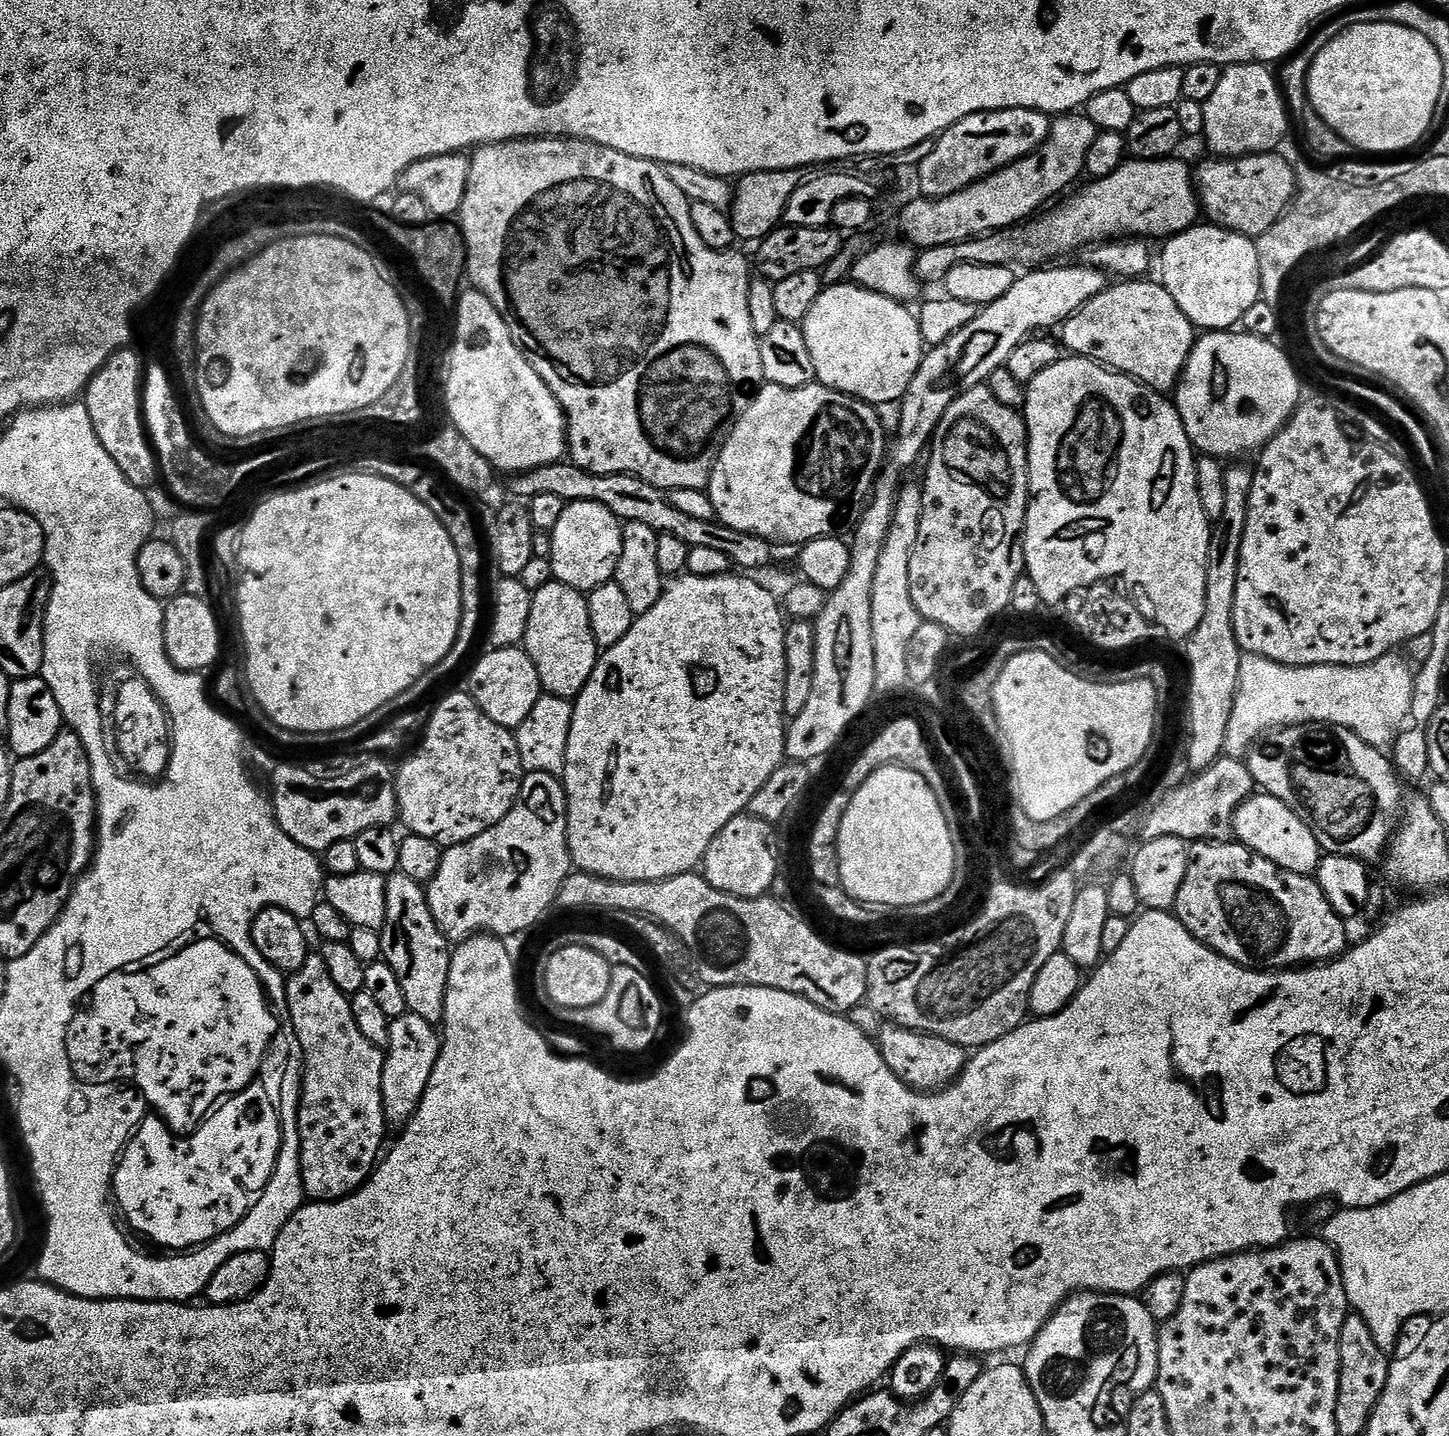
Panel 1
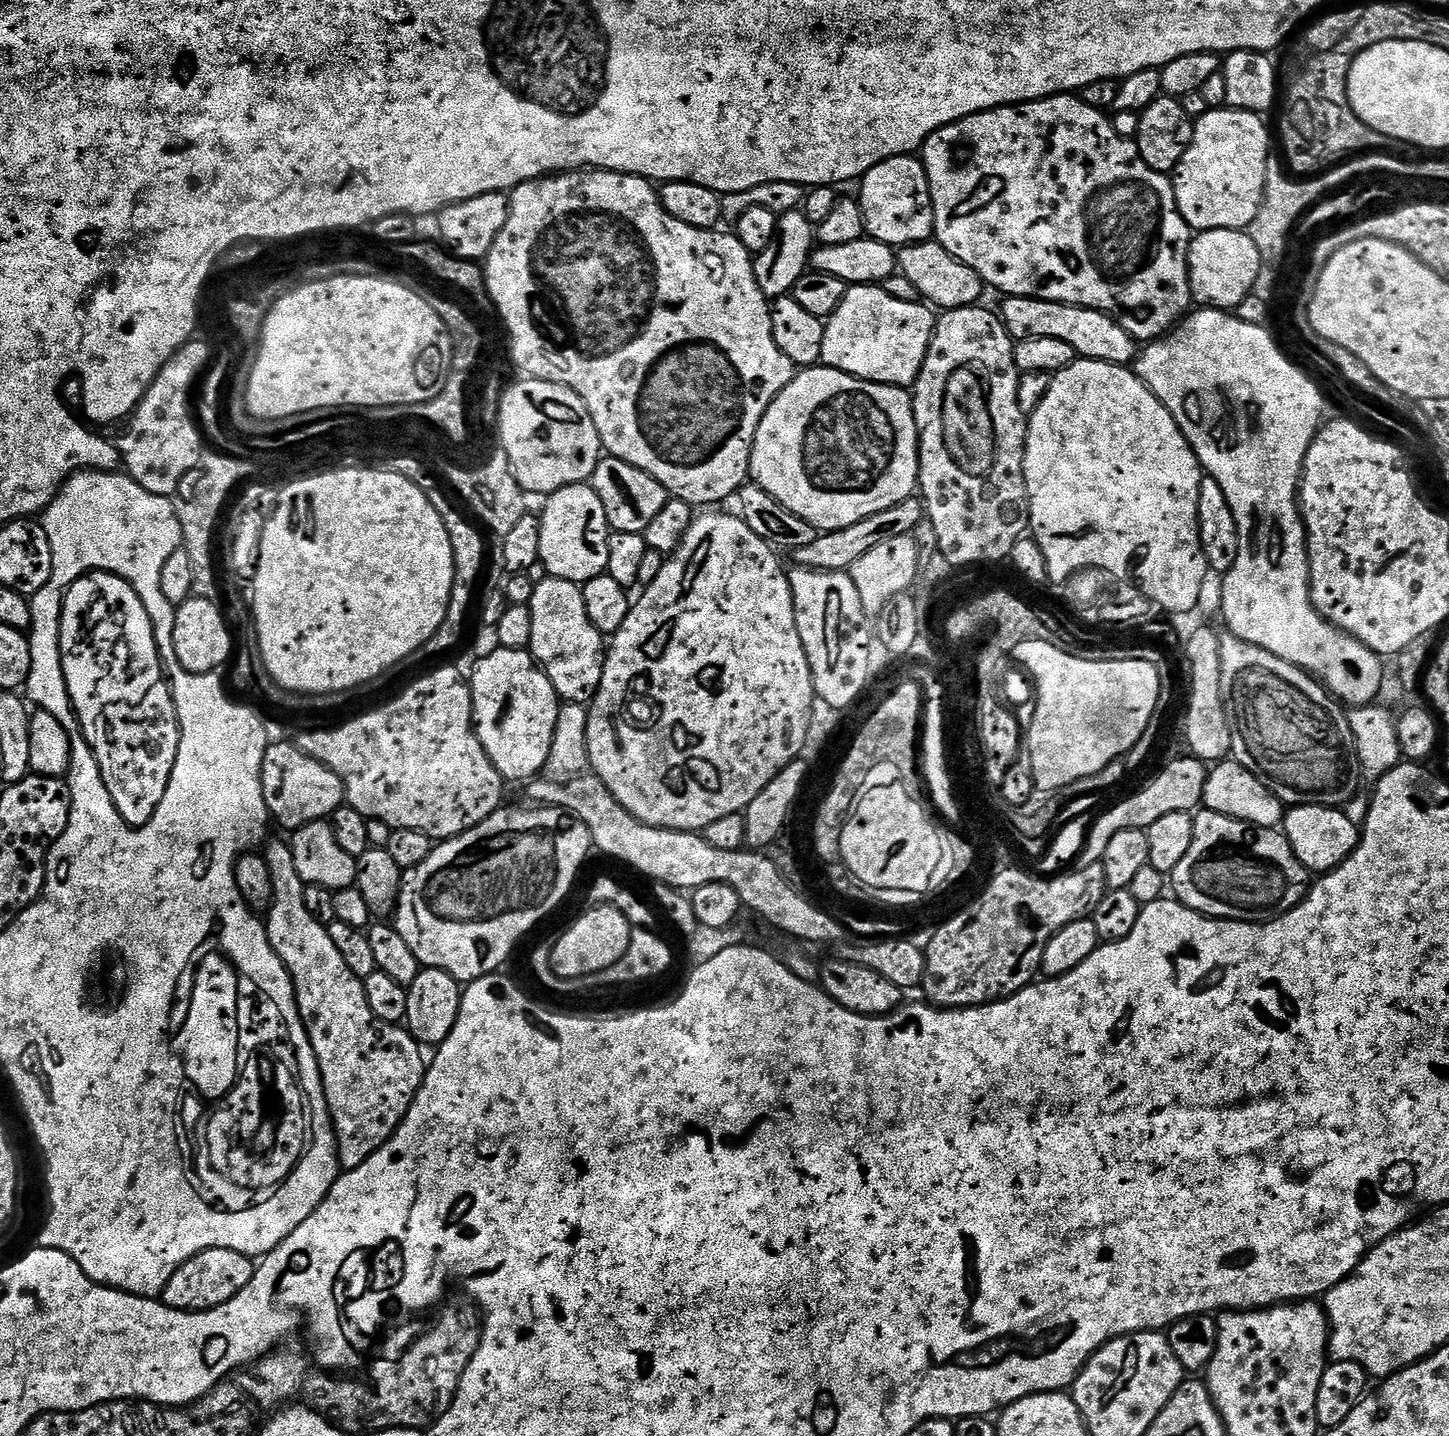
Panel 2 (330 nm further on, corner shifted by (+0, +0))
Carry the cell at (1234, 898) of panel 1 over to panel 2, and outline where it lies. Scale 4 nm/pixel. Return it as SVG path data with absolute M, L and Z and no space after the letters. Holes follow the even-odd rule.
M1207 810L1195 813L1194 842L1190 842L1190 850L1170 873L1170 888L1176 891L1173 892L1175 899L1190 910L1216 920L1245 920L1251 924L1286 914L1300 904L1309 887L1310 873L1298 862L1283 831L1254 826L1245 820Z

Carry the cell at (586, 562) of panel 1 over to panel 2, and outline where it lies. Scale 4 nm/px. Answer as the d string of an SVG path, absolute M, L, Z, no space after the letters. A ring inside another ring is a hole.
M591 483L571 484L565 488L559 488L545 500L548 501L545 502L544 512L542 511L540 516L540 563L546 566L549 577L569 580L582 586L587 580L605 575L610 558L610 546L608 545L610 529L606 510L602 510L602 502Z

